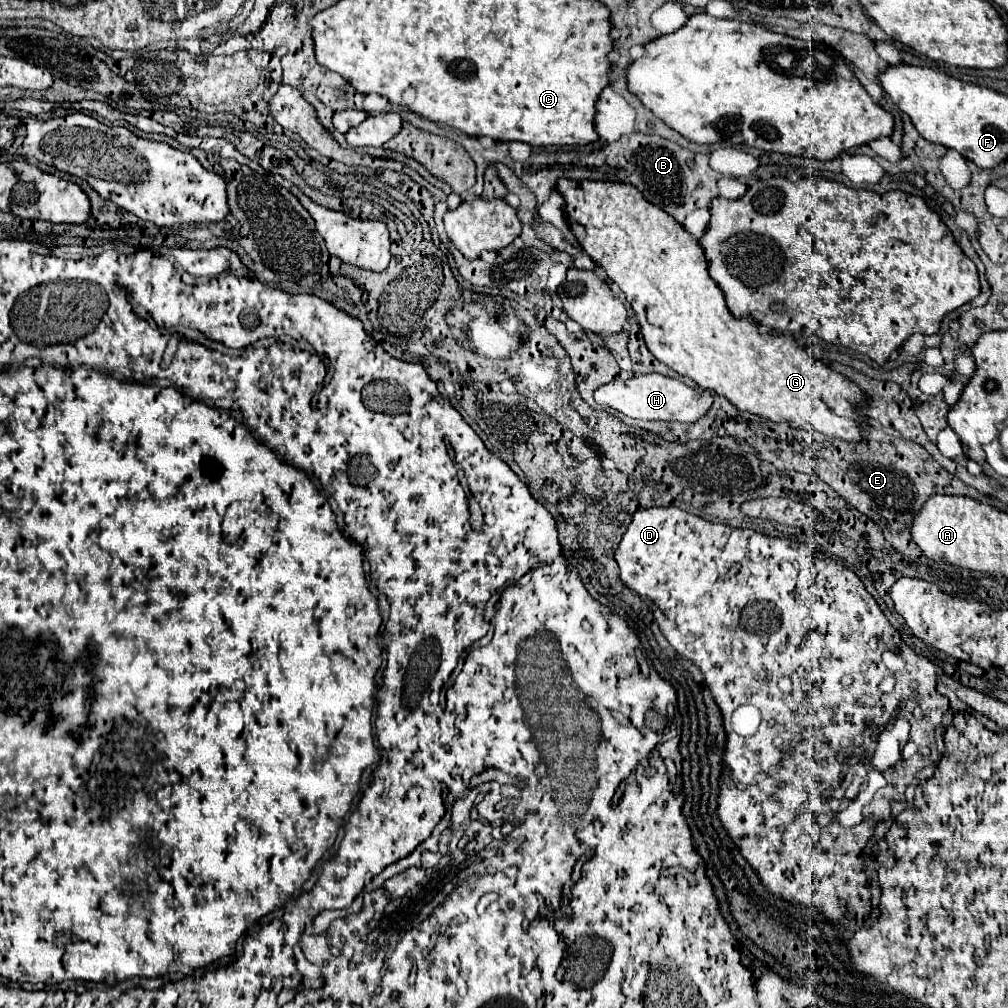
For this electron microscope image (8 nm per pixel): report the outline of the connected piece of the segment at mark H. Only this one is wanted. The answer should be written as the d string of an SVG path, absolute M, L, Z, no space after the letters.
M659 373L631 377L627 381L613 381L595 391L595 401L599 407L611 407L631 419L645 419L645 421L681 421L681 423L695 423L701 419L713 405L713 397L709 393L697 391L687 387L677 379L663 377Z

